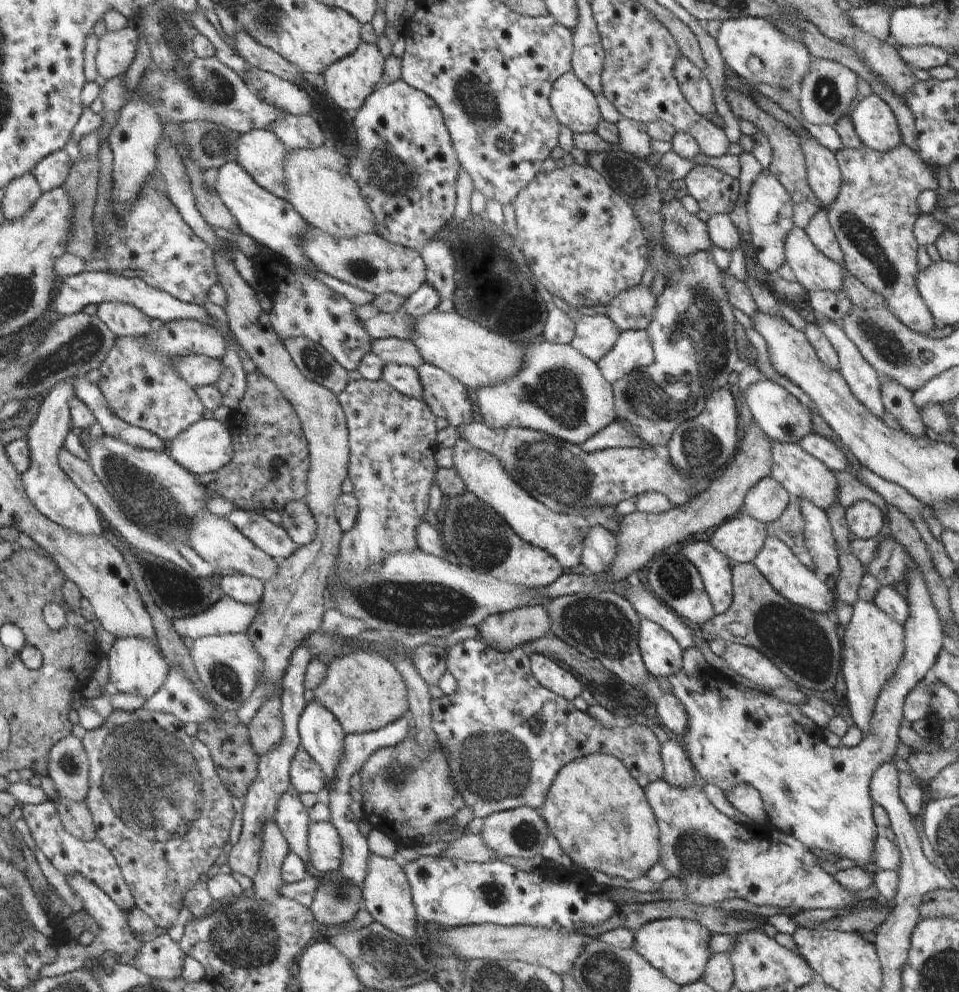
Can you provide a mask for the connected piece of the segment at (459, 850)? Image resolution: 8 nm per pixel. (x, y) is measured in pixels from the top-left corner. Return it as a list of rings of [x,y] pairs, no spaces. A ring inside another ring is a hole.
[[[472,833],[451,842],[442,856],[461,858],[469,863],[489,863],[500,859],[499,854],[486,844],[484,837],[480,833],[477,835]]]

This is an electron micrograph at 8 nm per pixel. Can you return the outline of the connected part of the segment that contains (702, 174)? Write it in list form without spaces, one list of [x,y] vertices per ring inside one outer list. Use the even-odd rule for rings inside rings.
[[[696,164],[683,178],[688,193],[710,216],[729,215],[739,197],[739,179],[710,164]]]

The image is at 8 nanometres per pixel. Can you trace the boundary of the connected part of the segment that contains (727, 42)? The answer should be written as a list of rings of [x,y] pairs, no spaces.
[[[738,17],[722,22],[715,42],[726,66],[750,85],[768,84],[783,87],[798,97],[801,84],[809,73],[814,56],[799,40],[782,33],[768,19],[762,17]]]

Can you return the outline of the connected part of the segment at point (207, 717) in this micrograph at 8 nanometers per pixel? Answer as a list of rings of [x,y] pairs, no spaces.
[[[170,667],[162,688],[144,703],[145,709],[173,714],[181,723],[213,721],[215,709],[184,676],[179,667]]]

